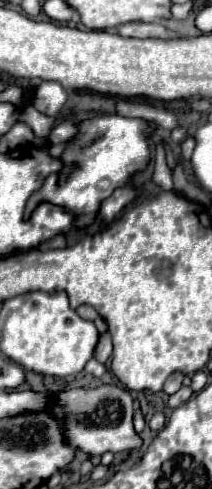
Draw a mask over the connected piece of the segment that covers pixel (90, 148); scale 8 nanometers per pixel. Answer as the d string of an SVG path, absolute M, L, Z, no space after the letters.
M103 116L95 120L85 120L79 126L79 134L75 136L73 144L61 154L61 160L75 164L77 168L69 174L65 186L57 186L57 176L49 176L43 184L43 188L31 196L27 202L25 216L31 214L31 210L39 202L53 202L57 206L67 208L75 214L75 224L79 228L85 228L93 224L97 208L103 198L113 194L117 186L123 186L131 180L131 176L147 166L149 160L149 148L147 148L147 136L151 134L151 128L145 120L139 118L123 118L123 116Z

